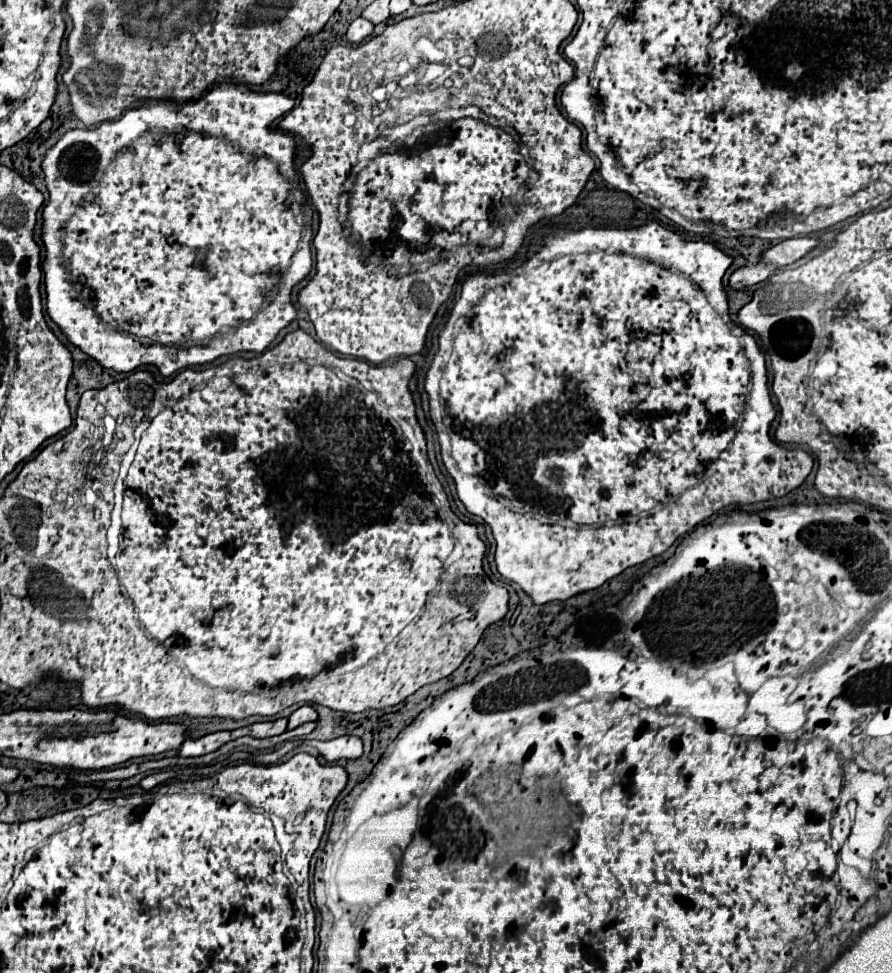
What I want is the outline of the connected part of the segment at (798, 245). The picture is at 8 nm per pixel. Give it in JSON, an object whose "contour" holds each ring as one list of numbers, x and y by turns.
{"contour":[[796,237,796,239,786,239,782,243,772,245,770,249,766,249,760,255,762,263,768,265,778,265,778,267,786,267,790,263,794,263,796,259,804,257,808,251,812,251,816,247,818,239,816,237]]}

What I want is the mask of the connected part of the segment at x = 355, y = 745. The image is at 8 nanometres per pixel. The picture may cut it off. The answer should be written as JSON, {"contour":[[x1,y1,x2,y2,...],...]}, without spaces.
{"contour":[[336,737,332,741,308,741,316,747,328,761,336,759,356,759,362,755,362,739,360,737]]}

